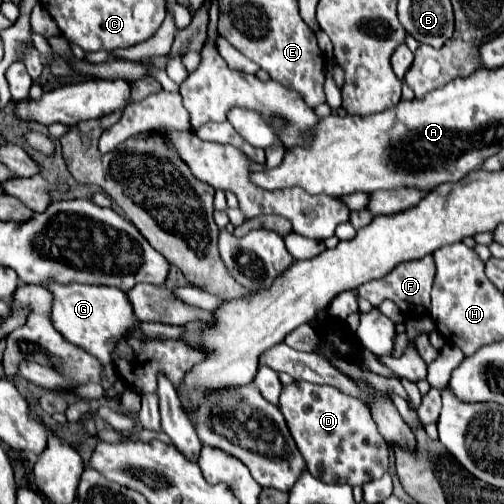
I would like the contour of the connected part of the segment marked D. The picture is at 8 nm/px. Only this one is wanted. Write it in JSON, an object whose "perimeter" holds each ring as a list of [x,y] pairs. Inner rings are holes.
{"perimeter":[[[295,381],[283,387],[279,409],[303,459],[307,461],[309,473],[317,479],[355,487],[379,479],[387,471],[389,445],[379,435],[369,409],[359,399],[341,393],[331,385]]]}

